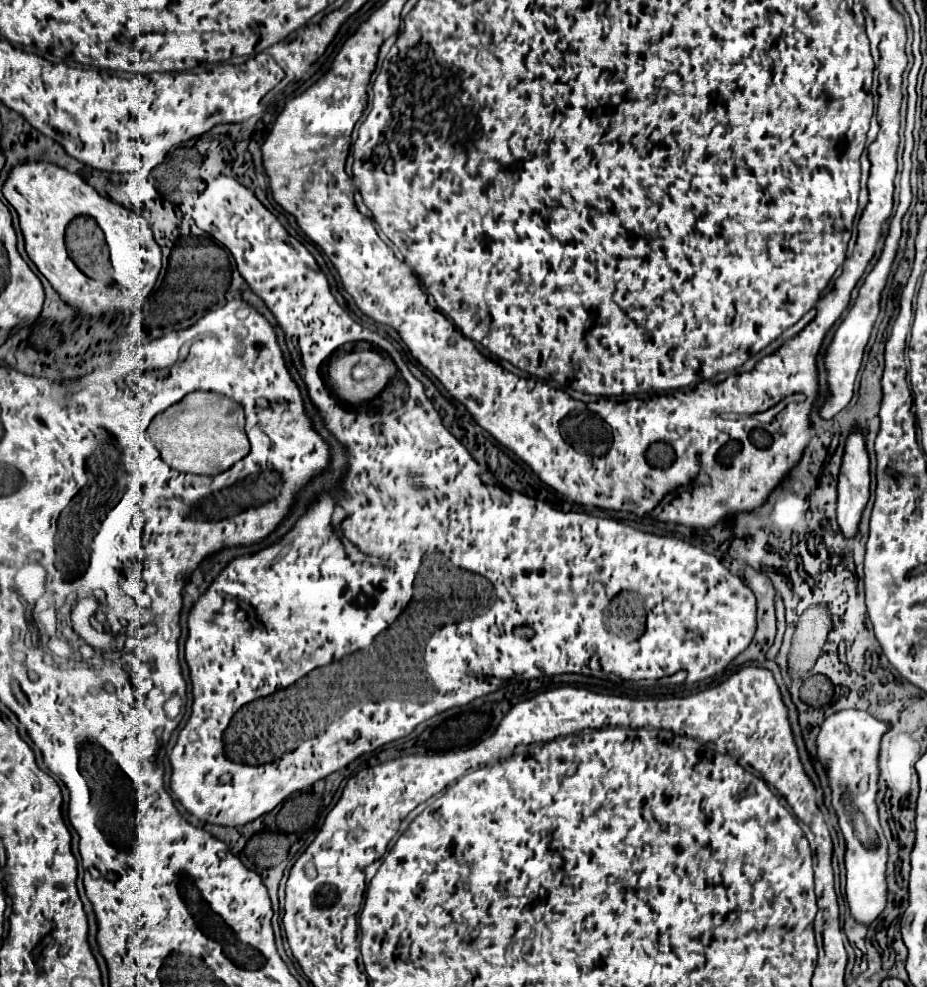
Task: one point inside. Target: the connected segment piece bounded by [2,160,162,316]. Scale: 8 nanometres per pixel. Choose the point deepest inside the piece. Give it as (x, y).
(46, 197)

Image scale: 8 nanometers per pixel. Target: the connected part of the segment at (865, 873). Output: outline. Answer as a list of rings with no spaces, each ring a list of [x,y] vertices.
[[[842,710],[828,716],[818,734],[818,758],[826,766],[832,806],[838,814],[838,824],[846,840],[846,900],[850,914],[858,924],[870,926],[886,908],[888,884],[888,842],[878,822],[878,756],[880,736],[886,732],[886,724],[878,722],[864,710]]]

